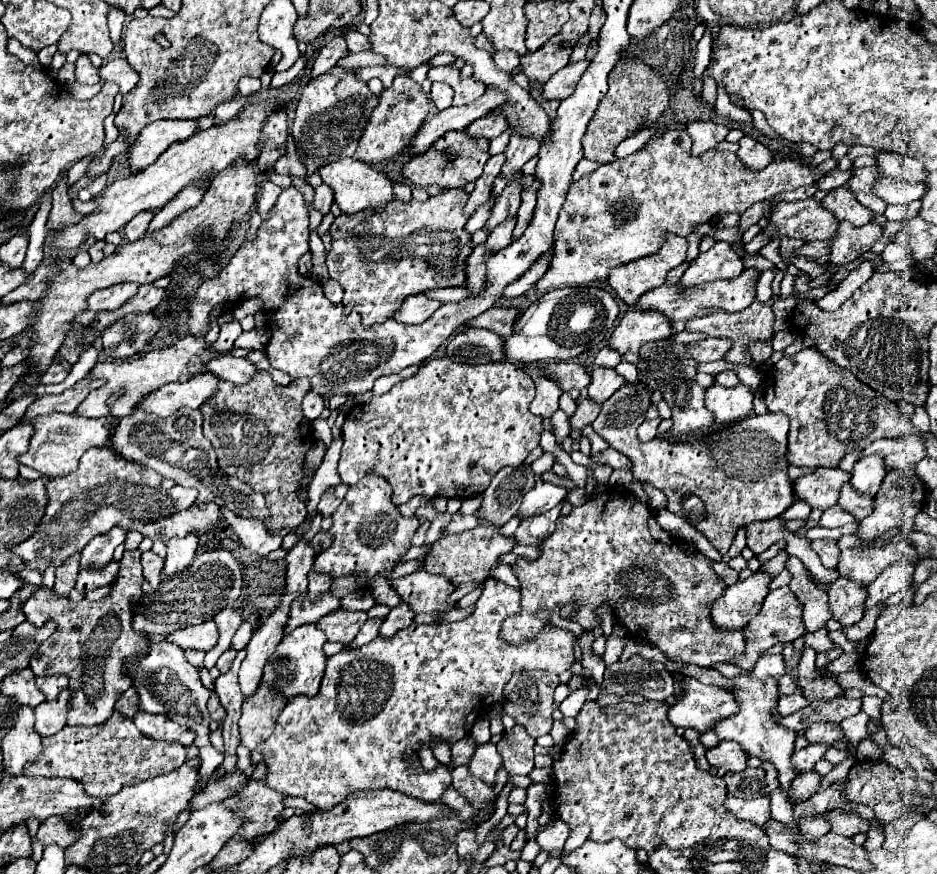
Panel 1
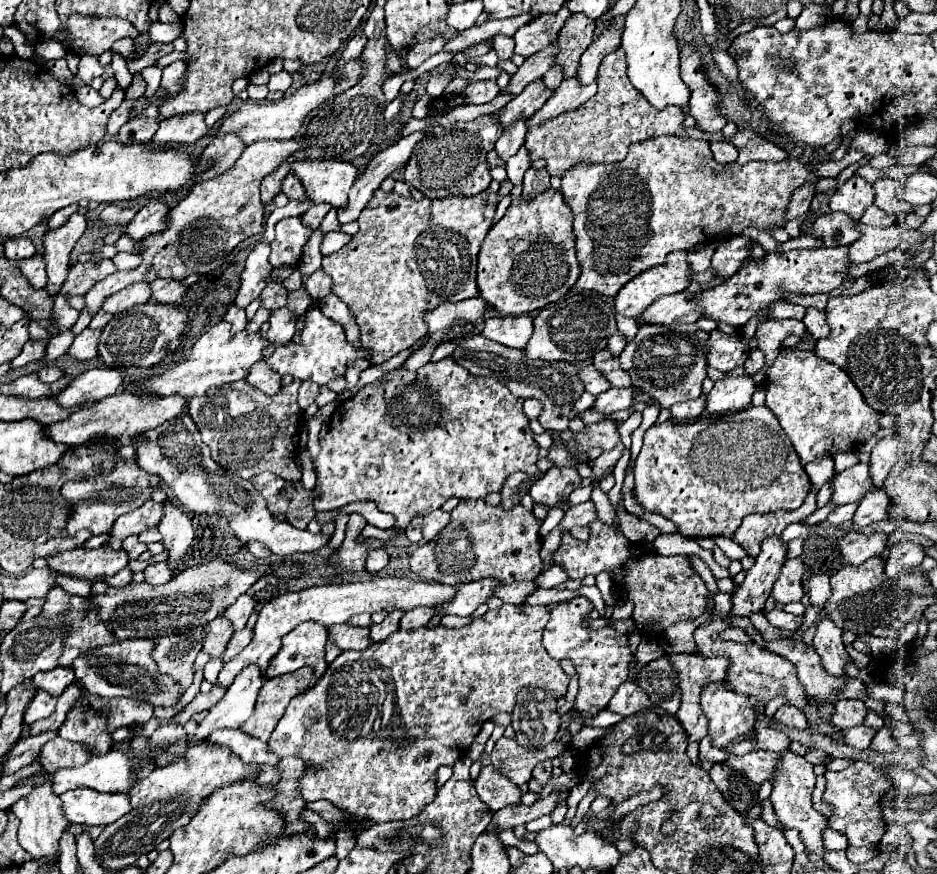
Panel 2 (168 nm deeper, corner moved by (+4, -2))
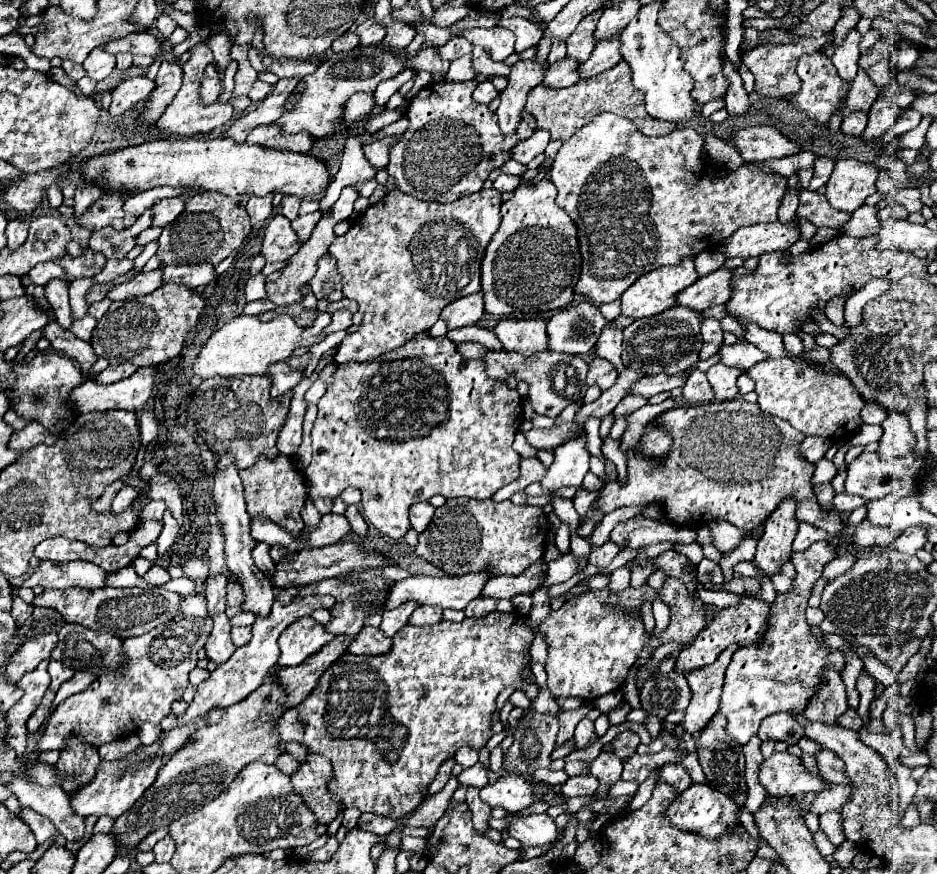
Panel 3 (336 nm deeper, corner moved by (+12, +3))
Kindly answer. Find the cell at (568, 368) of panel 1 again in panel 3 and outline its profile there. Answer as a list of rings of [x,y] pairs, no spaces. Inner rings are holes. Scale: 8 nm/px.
[[[594,359],[590,363],[588,375],[586,375],[586,383],[588,385],[598,385],[600,389],[610,389],[612,383],[616,383],[616,369],[610,361],[606,359]]]

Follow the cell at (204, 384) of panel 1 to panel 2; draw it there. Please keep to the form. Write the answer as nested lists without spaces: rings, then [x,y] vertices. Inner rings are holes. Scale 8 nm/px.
[[[116,392],[114,396],[108,396],[100,402],[96,402],[92,408],[80,410],[66,420],[54,422],[52,426],[44,426],[44,434],[48,434],[48,438],[52,438],[56,444],[66,444],[66,446],[80,446],[102,434],[120,438],[126,432],[128,436],[134,436],[136,432],[146,432],[150,428],[160,426],[166,420],[176,418],[182,412],[184,402],[186,402],[186,398],[182,398],[182,396],[140,398],[140,396],[134,396],[128,392]]]

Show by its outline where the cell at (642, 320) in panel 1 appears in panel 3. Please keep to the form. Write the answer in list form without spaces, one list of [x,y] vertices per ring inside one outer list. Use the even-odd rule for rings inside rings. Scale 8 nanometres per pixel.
[[[718,269],[710,275],[698,277],[690,287],[686,287],[676,295],[676,305],[682,305],[694,311],[704,311],[708,307],[722,305],[730,293],[730,285],[728,285],[730,279],[732,279],[732,273],[728,269]]]

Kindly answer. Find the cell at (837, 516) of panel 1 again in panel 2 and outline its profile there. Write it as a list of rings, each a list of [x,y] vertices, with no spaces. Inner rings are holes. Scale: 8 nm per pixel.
[[[844,504],[844,506],[838,506],[834,512],[830,512],[828,516],[828,522],[832,526],[838,526],[838,524],[844,524],[844,522],[850,522],[854,512],[856,512],[856,506],[858,504]]]

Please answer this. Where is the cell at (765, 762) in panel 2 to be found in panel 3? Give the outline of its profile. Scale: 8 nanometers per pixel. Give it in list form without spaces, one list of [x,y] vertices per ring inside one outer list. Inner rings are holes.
[[[788,751],[774,753],[770,759],[764,759],[760,763],[758,771],[760,785],[766,789],[772,797],[784,797],[784,795],[804,795],[804,793],[818,793],[826,785],[824,781],[812,777],[802,761]]]

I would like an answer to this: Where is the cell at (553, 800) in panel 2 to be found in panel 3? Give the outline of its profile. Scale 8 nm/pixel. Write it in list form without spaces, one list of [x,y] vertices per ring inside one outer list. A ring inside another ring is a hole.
[[[578,775],[578,777],[570,777],[564,785],[562,785],[562,795],[566,797],[578,797],[578,795],[592,795],[598,789],[598,779],[594,775]]]

